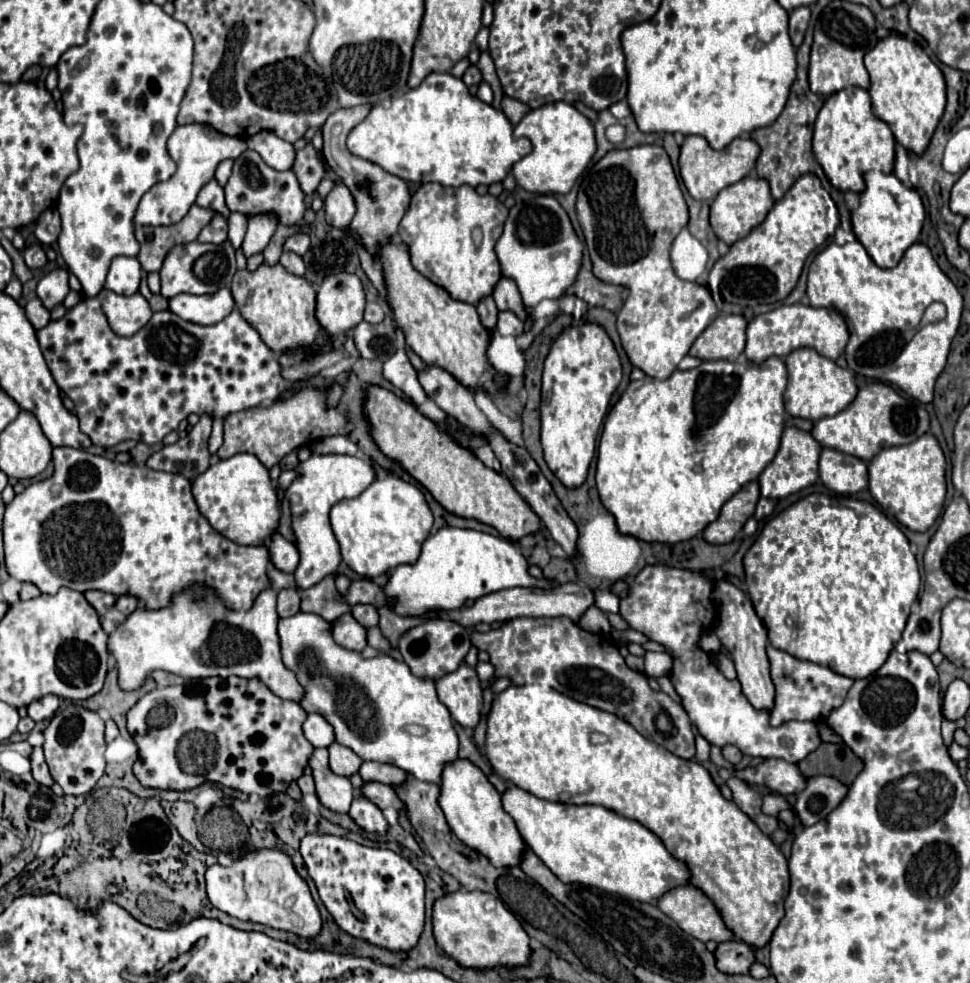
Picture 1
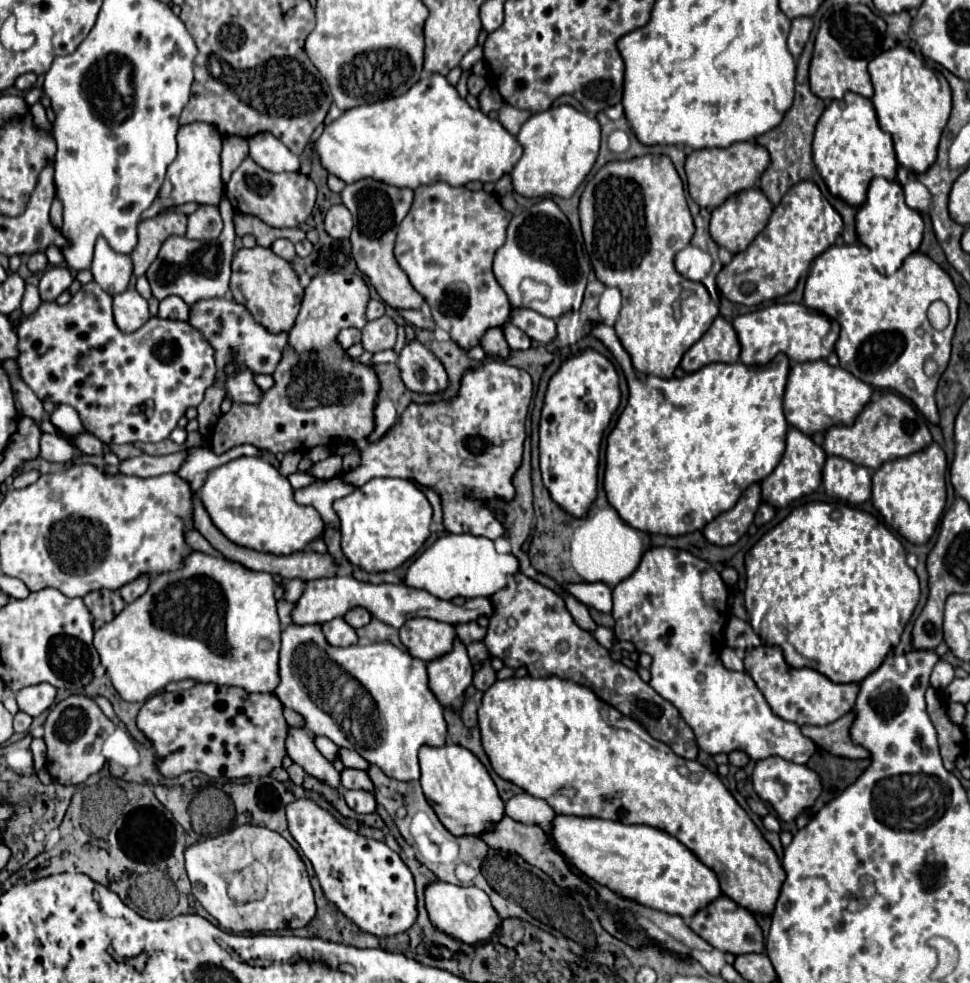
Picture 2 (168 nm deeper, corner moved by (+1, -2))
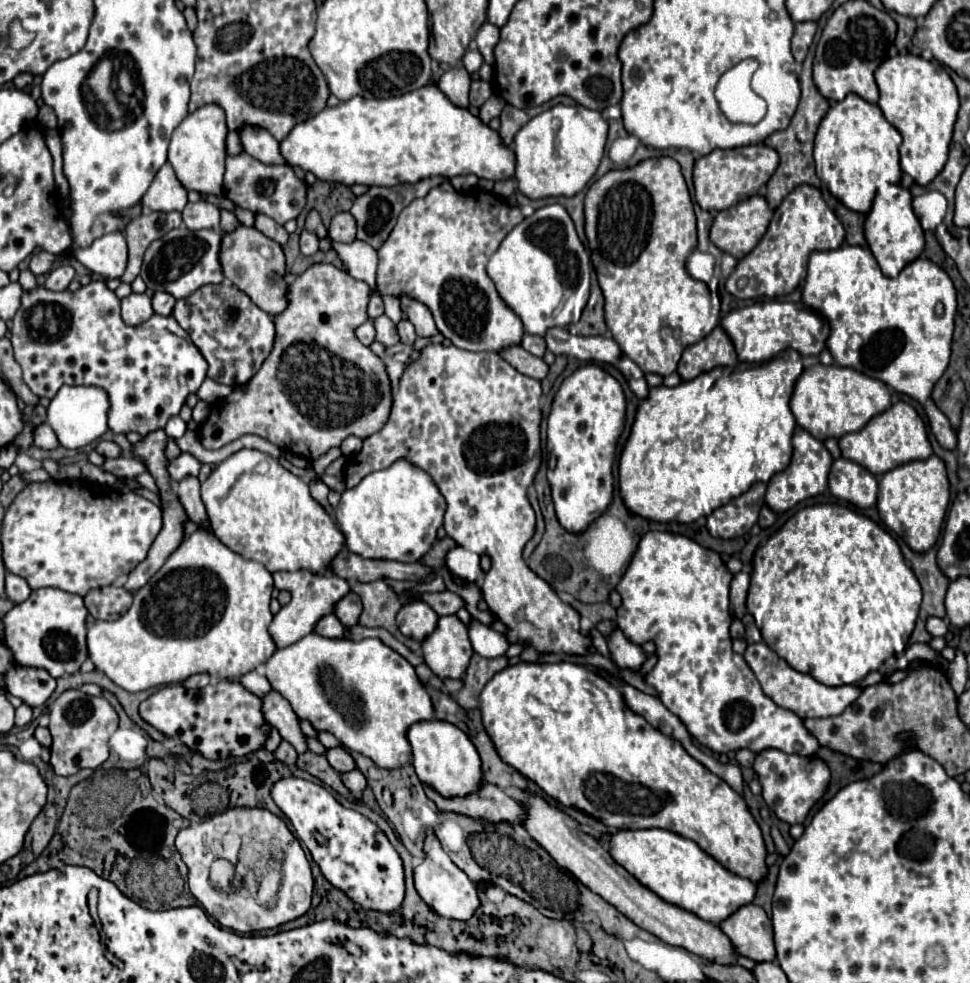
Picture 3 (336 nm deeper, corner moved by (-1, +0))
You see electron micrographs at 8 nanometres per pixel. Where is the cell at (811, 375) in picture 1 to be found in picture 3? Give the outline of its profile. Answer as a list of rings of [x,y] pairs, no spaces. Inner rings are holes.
[[[816,363],[802,371],[790,399],[790,409],[796,417],[796,423],[820,441],[828,437],[838,439],[844,433],[858,431],[862,429],[862,425],[866,425],[866,421],[870,421],[870,417],[882,413],[888,407],[890,393],[882,381],[866,377],[864,373],[858,373],[850,367],[822,363]]]

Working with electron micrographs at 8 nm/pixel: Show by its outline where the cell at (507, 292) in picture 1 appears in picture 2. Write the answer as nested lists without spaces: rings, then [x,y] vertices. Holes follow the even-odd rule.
[[[512,309],[510,321],[542,345],[550,345],[556,339],[556,321],[532,309]]]

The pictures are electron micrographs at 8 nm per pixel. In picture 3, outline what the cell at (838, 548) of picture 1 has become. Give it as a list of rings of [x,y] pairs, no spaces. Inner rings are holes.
[[[810,505],[798,511],[794,517],[790,517],[782,529],[766,541],[760,549],[756,549],[752,559],[752,577],[750,577],[750,589],[748,589],[748,601],[746,607],[754,615],[756,627],[762,633],[762,639],[770,649],[774,649],[790,667],[794,667],[800,673],[810,673],[814,679],[818,679],[824,685],[852,685],[862,681],[868,673],[882,667],[882,663],[893,655],[905,651],[910,635],[912,634],[922,602],[922,588],[912,569],[906,565],[900,545],[896,539],[884,531],[880,525],[876,525],[866,515],[844,507],[844,505]]]

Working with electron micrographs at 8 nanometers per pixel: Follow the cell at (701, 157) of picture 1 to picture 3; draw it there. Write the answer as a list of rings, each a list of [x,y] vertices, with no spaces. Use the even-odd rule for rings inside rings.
[[[764,143],[744,145],[736,149],[714,149],[694,163],[694,197],[706,211],[722,211],[738,201],[752,197],[766,185],[778,167],[778,153]]]

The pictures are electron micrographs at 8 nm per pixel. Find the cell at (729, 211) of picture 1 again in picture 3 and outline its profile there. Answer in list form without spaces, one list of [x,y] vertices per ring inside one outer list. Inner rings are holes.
[[[752,195],[714,217],[710,239],[718,249],[742,259],[766,233],[770,219],[772,211],[766,199],[762,195]]]

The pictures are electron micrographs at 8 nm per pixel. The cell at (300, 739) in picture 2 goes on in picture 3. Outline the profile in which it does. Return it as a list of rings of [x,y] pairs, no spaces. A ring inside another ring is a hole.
[[[272,691],[270,695],[264,697],[264,707],[262,711],[266,713],[266,721],[280,731],[282,739],[288,741],[298,753],[306,753],[306,735],[300,729],[300,721],[298,715],[294,713],[294,709],[290,709],[290,703],[278,693]]]

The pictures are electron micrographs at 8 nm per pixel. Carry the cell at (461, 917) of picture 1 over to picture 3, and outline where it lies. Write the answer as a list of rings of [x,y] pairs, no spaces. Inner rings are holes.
[[[428,831],[426,835],[426,859],[414,869],[414,885],[418,895],[426,901],[426,905],[438,913],[440,917],[446,919],[458,919],[458,921],[468,921],[476,909],[480,907],[480,897],[478,897],[478,889],[476,885],[466,877],[464,871],[460,871],[444,853],[442,845],[438,843],[438,839],[432,835],[432,831]]]

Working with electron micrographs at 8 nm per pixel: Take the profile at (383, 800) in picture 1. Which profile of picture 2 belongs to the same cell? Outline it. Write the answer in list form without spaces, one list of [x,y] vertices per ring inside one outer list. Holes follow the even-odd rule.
[[[348,767],[340,773],[340,785],[344,789],[364,789],[364,791],[372,791],[374,789],[370,777],[364,771],[348,769]]]

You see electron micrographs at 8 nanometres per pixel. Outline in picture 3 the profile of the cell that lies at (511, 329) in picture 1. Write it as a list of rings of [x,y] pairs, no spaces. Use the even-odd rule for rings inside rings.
[[[524,333],[524,337],[522,337],[520,345],[522,345],[528,353],[532,353],[532,355],[536,355],[536,357],[542,357],[542,355],[544,355],[544,351],[546,351],[546,343],[544,343],[544,339],[542,339],[540,335]]]

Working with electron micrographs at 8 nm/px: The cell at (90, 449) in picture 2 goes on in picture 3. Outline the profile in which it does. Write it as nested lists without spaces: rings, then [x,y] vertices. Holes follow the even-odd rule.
[[[100,441],[96,445],[96,451],[100,455],[104,455],[104,457],[120,457],[122,455],[122,449],[116,443],[112,443],[112,441]]]

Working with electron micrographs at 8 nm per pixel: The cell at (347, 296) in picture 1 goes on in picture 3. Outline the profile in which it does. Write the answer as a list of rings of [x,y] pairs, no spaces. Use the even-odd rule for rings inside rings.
[[[328,263],[312,265],[304,271],[292,285],[288,293],[288,307],[284,313],[274,317],[276,341],[270,357],[262,363],[262,369],[248,381],[248,391],[230,393],[222,405],[218,405],[216,415],[210,415],[208,423],[198,427],[198,437],[206,449],[220,449],[242,435],[258,435],[278,445],[282,451],[302,455],[304,459],[318,459],[330,447],[340,447],[340,443],[356,435],[366,439],[382,429],[388,421],[392,395],[390,379],[380,357],[376,357],[366,345],[362,345],[354,331],[358,325],[368,321],[366,307],[372,289],[368,283],[358,281],[348,275],[348,271],[338,269]]]

